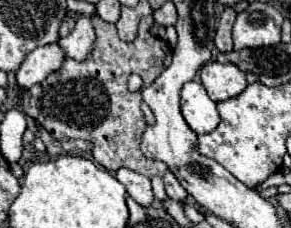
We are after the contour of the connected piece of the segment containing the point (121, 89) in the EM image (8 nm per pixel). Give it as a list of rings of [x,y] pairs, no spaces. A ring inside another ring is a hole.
[[[93,16],[91,22],[97,32],[93,54],[89,54],[85,62],[73,62],[71,58],[67,58],[59,72],[53,72],[49,78],[45,78],[45,82],[25,90],[21,108],[27,116],[45,126],[55,140],[83,138],[93,142],[93,158],[109,172],[129,168],[147,178],[163,176],[169,170],[167,164],[159,160],[149,160],[139,150],[141,134],[147,128],[141,112],[143,98],[139,92],[133,94],[127,90],[127,78],[129,74],[139,74],[143,78],[143,84],[151,86],[155,78],[171,62],[171,48],[167,42],[149,32],[153,26],[151,16],[141,20],[139,34],[133,42],[119,40],[115,24],[109,24],[99,16]],[[79,78],[81,78],[81,106],[79,106]]]

